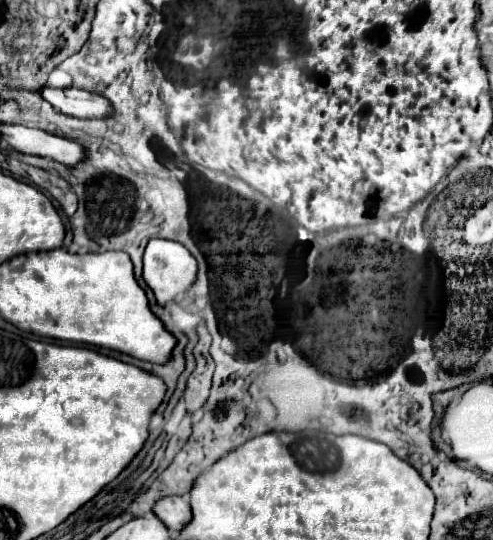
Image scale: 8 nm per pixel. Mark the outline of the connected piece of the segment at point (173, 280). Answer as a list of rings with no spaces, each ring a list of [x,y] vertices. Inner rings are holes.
[[[152,238],[148,242],[144,252],[144,280],[154,292],[158,306],[166,306],[168,302],[174,302],[176,296],[188,292],[196,282],[196,272],[198,272],[196,258],[180,242],[164,240],[164,238]]]

